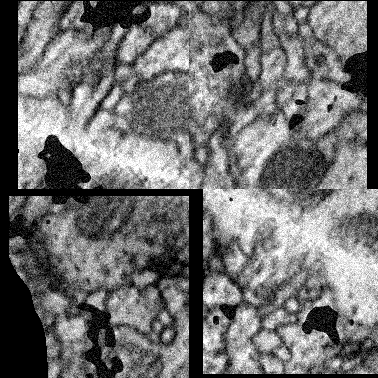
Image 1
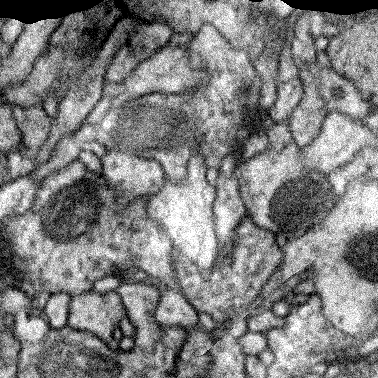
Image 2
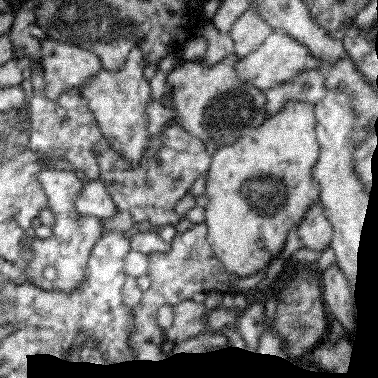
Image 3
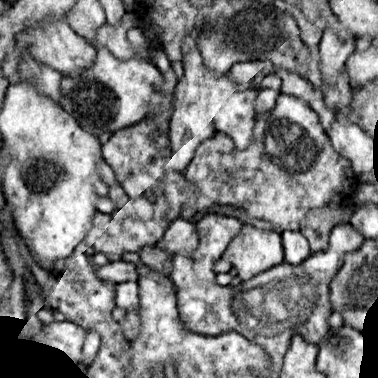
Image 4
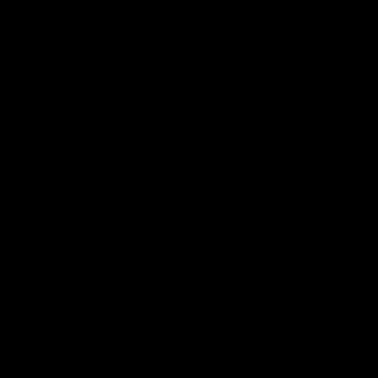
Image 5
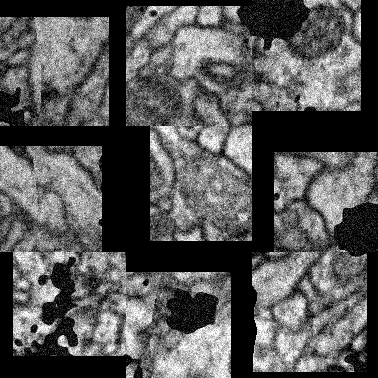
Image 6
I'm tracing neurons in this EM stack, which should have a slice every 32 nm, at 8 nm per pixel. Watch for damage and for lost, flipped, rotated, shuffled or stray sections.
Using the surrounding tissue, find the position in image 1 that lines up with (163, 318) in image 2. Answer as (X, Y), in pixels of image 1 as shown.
(207, 298)

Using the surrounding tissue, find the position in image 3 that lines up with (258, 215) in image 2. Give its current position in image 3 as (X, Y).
(190, 120)

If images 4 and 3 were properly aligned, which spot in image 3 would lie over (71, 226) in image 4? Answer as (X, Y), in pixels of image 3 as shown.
(228, 241)

